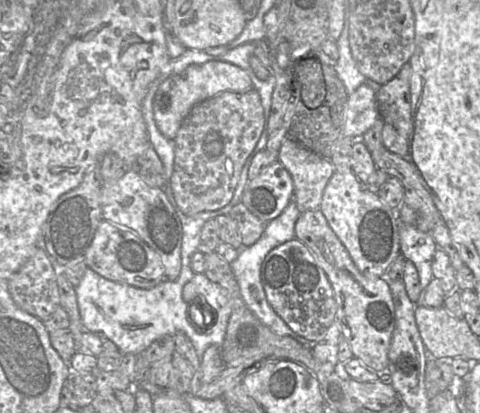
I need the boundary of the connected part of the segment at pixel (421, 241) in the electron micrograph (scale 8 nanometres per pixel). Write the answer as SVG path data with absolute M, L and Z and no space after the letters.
M399 222L400 253L417 268L422 289L433 279L432 261L437 244L430 234Z

